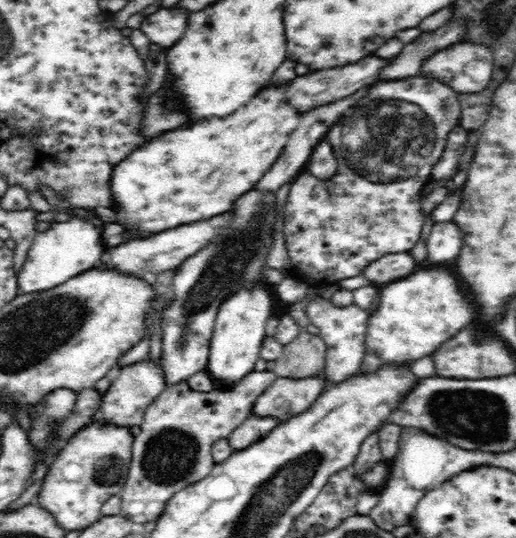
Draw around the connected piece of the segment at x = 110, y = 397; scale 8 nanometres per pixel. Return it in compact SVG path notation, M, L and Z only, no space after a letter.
M148 358L128 365L112 380L110 388L101 396L101 405L93 416L93 422L113 424L114 426L138 426L142 424L146 408L154 399L166 390L165 378L160 368L159 359Z

